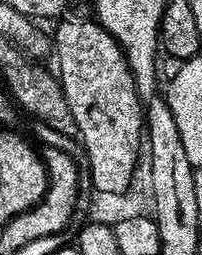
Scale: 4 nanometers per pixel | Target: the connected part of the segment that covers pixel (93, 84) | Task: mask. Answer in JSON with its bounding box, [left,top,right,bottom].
[54,20,145,196]

